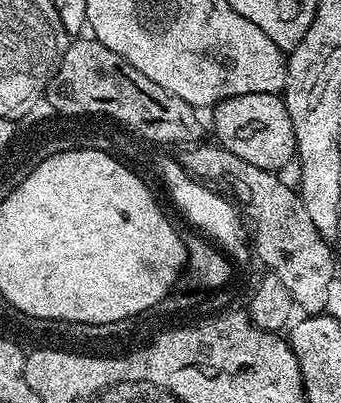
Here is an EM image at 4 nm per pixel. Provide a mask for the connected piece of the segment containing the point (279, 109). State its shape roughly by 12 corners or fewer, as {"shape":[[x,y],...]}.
{"shape":[[277,93],[213,106],[217,144],[252,167],[282,171],[296,157]]}

